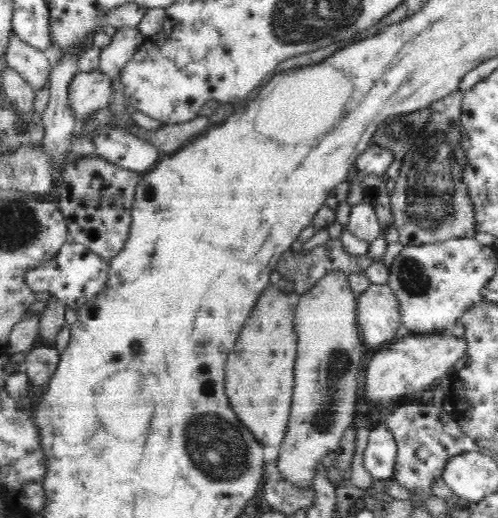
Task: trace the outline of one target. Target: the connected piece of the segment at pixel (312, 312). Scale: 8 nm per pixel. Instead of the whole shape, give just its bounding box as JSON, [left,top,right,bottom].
[275,274,367,493]

